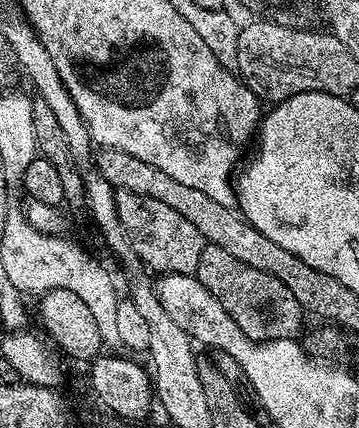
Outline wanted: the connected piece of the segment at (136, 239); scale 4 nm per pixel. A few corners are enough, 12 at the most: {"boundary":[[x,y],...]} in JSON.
{"boundary":[[117,189],[120,229],[155,275],[194,275],[201,231],[149,195]]}

